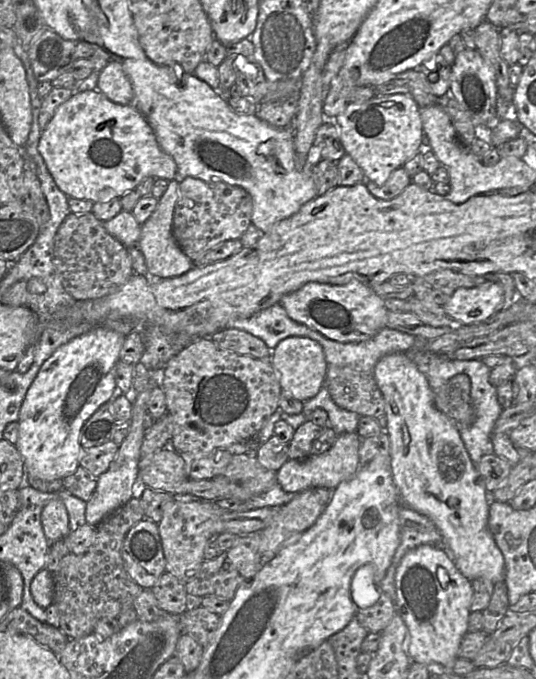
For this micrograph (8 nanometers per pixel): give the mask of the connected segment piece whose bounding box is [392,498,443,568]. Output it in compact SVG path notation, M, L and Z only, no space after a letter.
M400 498L398 509L400 543L393 556L398 567L403 556L410 550L423 545L443 546L443 538L435 524L425 515L407 506Z

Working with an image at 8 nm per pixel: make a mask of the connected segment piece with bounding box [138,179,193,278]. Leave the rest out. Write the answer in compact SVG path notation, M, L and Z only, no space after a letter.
M176 179L168 182L168 187L159 198L155 210L141 225L138 248L145 258L148 271L161 278L180 276L193 267L193 262L181 250L172 233L172 221L179 184Z

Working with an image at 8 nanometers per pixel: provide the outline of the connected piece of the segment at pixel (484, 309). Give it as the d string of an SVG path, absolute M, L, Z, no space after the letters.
M485 283L472 288L458 288L442 306L452 320L470 325L483 322L506 307L499 284Z

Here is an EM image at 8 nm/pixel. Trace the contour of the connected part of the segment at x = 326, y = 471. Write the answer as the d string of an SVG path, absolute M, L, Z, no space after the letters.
M356 432L340 434L333 446L320 455L309 455L304 460L288 459L277 471L277 484L288 493L299 493L314 487L335 489L341 482L351 479L358 472L361 440Z

